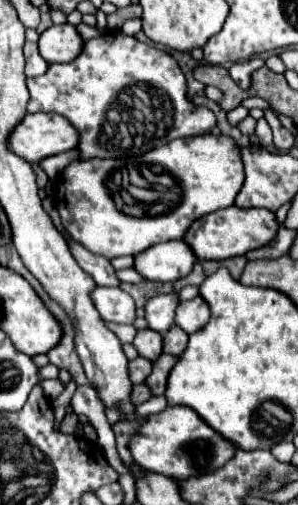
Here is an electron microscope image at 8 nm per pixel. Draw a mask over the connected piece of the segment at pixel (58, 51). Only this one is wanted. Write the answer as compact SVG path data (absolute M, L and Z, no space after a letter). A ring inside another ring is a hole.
M69 23L53 25L41 33L39 51L47 63L71 63L83 51L85 41Z

